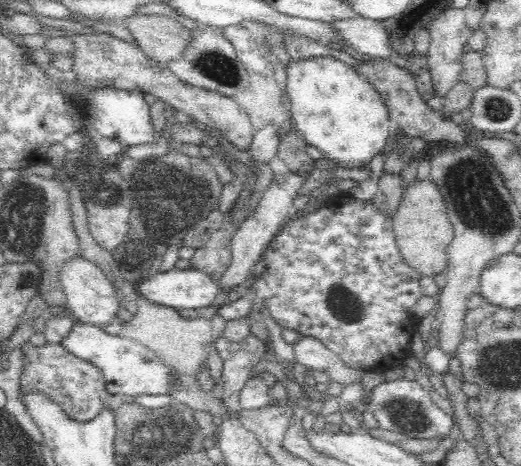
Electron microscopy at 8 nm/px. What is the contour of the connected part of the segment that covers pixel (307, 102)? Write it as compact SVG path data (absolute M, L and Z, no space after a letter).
M331 56L308 57L301 61L293 61L289 63L286 72L286 93L290 100L292 127L301 140L305 141L307 146L316 147L321 151L323 159L333 161L337 168L369 168L373 157L384 151L393 126L377 92L353 72L352 66Z

